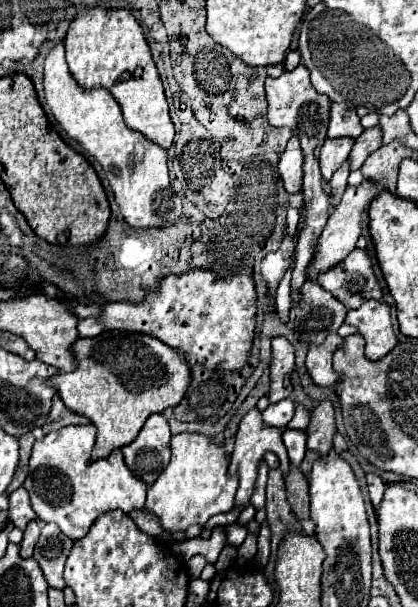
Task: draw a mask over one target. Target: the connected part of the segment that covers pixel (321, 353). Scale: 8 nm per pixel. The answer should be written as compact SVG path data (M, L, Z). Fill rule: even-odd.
M330 334L322 344L310 344L306 356L306 368L316 386L332 388L332 390L338 388L342 374L338 374L332 368L332 354L342 346L342 342L344 340L338 334Z

